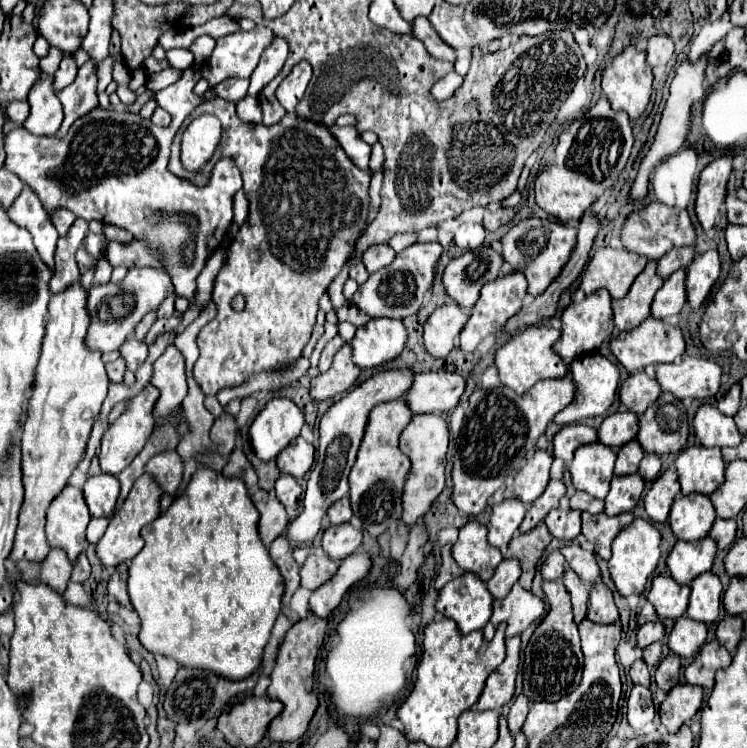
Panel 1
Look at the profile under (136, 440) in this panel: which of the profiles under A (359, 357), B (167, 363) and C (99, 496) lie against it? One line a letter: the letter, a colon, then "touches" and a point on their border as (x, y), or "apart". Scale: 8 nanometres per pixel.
A: apart
B: touches (155, 402)
C: touches (109, 473)

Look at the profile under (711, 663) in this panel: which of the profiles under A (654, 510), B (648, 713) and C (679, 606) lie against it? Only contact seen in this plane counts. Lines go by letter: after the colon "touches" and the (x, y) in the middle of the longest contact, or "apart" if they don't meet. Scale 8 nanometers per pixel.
A: apart
B: apart
C: apart

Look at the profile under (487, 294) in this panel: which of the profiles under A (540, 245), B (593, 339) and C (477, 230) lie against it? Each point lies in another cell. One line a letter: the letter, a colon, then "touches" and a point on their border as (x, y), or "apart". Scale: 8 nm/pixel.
A: touches (526, 280)
B: apart
C: apart

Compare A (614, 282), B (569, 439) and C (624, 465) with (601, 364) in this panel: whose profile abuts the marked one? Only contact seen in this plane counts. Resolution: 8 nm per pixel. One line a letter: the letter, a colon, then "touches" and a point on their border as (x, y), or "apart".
A: apart
B: touches (571, 424)
C: apart

